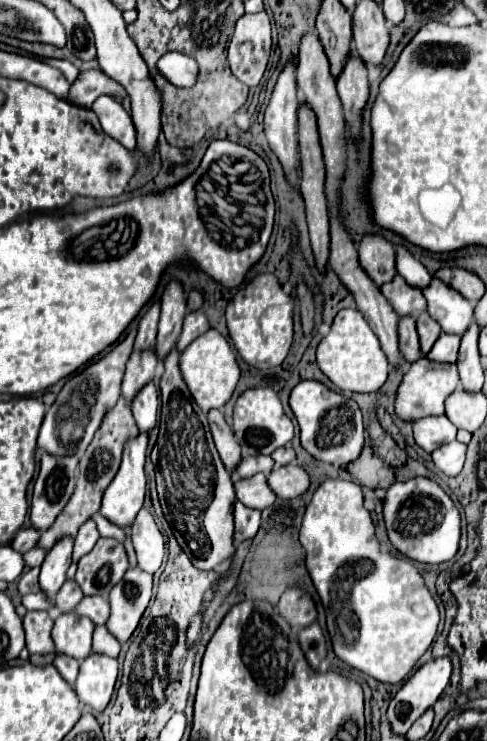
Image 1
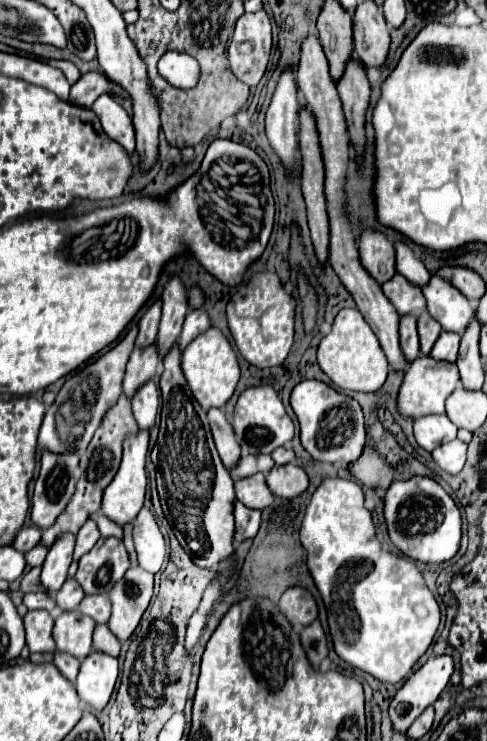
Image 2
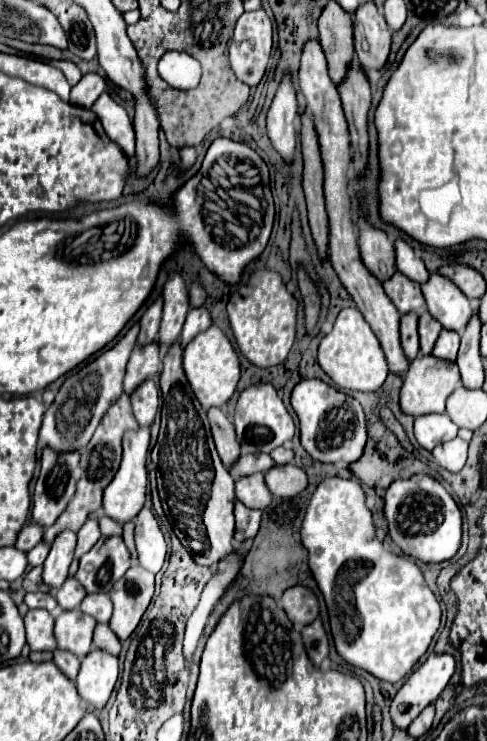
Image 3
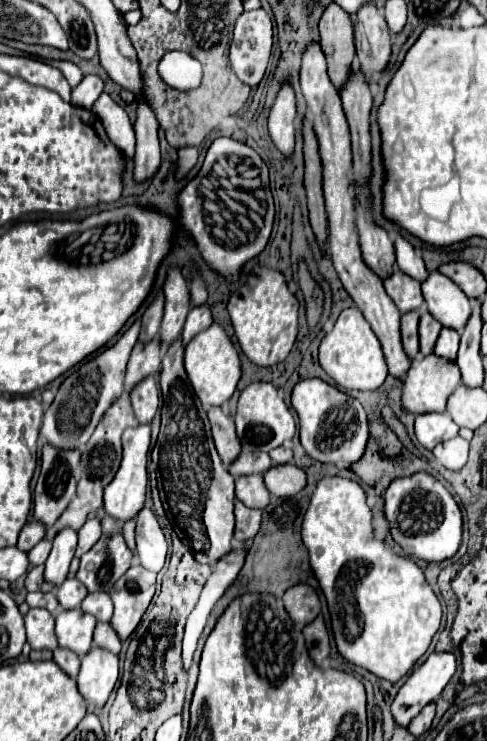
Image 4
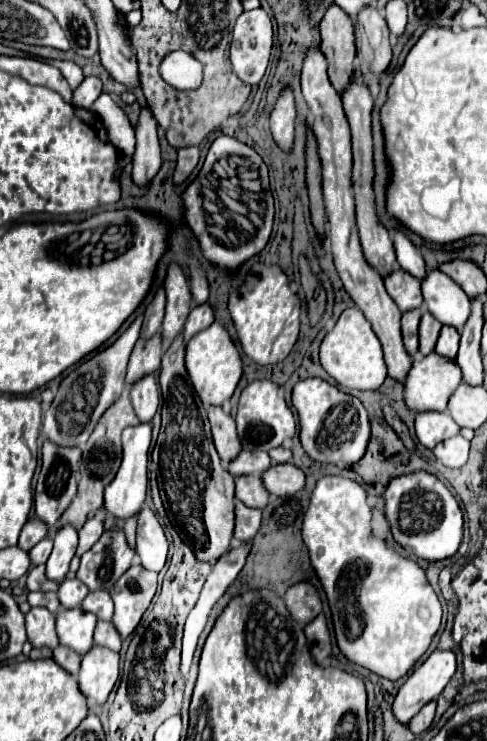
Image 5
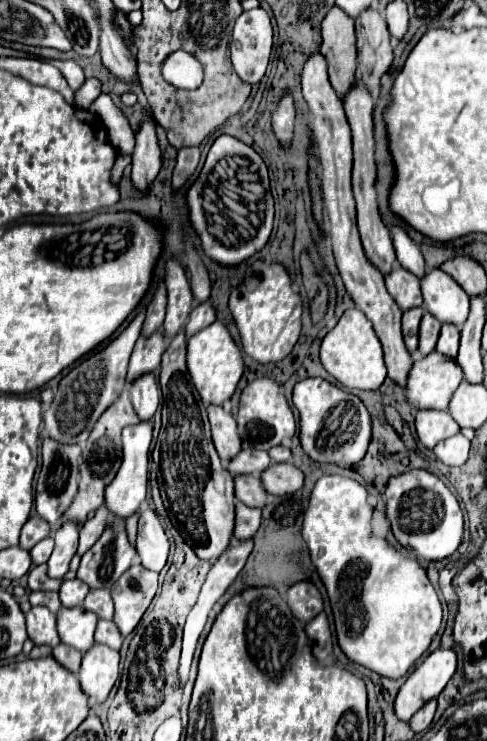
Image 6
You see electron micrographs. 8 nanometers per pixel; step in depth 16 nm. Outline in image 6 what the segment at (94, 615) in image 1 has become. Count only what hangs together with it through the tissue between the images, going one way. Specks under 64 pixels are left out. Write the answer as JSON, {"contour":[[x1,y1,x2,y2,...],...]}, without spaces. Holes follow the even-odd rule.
{"contour":[[108,588,90,590,90,594,84,600,84,608,96,612,100,618,112,620,112,616,114,616,114,602,110,598,110,590]]}

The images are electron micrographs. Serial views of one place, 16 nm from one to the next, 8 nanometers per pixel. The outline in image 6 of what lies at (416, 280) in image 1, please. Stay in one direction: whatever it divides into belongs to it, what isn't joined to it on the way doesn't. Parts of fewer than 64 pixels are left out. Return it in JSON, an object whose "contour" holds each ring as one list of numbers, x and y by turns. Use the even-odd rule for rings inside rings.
{"contour":[[396,224,392,226,392,240,394,240,394,250,396,250,396,258,398,262,410,270,412,274,416,274,418,278,424,276,424,258,420,252,420,246,410,238,406,226]]}

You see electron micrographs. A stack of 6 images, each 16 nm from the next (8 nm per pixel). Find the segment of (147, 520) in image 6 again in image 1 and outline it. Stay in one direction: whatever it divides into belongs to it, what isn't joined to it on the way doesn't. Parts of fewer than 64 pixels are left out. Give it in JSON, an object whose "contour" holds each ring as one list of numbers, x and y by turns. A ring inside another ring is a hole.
{"contour":[[146,508,138,512,132,524,132,542,138,556,138,566,154,574,162,566,166,544,164,544,164,536,160,534,154,522,154,516]]}

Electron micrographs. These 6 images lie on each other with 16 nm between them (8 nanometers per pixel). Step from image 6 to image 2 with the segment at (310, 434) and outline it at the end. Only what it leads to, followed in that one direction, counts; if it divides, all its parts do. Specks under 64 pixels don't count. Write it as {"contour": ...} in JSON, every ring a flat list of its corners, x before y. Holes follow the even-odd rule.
{"contour":[[302,380,294,386,290,404,298,416,302,446,314,460,348,466,356,460,356,454,362,454,362,448,366,444,366,424,362,408,354,398,336,392,320,380]]}

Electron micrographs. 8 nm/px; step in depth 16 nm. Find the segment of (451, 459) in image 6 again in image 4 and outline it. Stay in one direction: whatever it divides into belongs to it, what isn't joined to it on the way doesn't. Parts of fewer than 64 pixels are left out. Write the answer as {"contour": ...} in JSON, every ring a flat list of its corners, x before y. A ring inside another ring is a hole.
{"contour":[[454,436,452,440,438,444,432,452,442,466,446,466,450,470,458,470,468,460,468,446,470,446,468,440,464,440,462,436]]}

